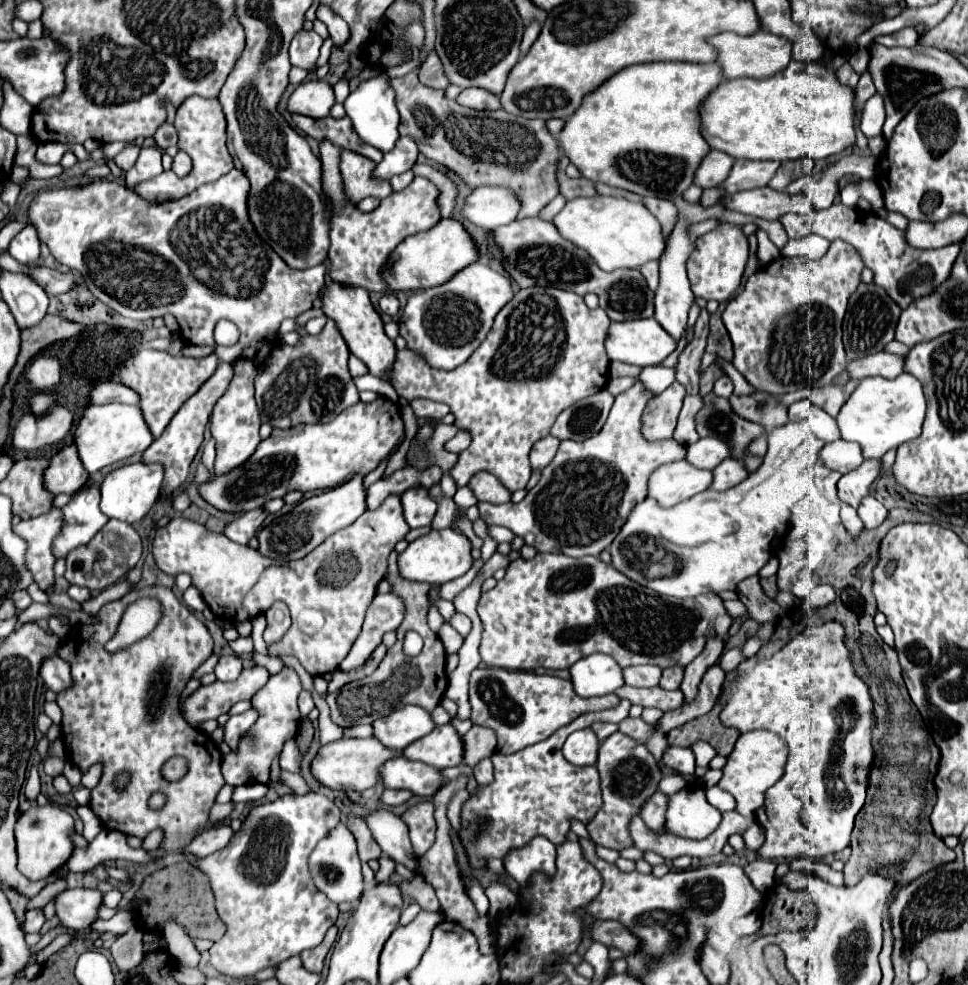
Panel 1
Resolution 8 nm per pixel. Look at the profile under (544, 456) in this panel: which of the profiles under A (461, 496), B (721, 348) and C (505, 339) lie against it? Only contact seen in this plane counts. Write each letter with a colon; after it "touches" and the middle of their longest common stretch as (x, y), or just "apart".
A: apart
B: apart
C: touches (532, 447)

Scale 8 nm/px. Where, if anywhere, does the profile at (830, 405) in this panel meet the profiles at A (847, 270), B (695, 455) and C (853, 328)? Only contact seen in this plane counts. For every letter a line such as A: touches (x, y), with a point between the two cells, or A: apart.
A: touches (824, 385)
B: apart
C: apart

